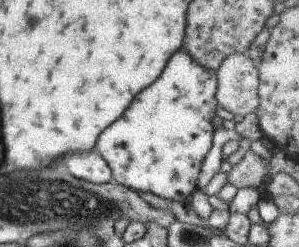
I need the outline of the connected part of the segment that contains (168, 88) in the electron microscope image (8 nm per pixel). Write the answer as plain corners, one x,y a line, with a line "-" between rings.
179,50
163,74
135,96
129,110
101,132
94,149
111,168
113,182
188,203
197,189
201,164
213,145
215,127
211,121
215,109
220,108
215,98
217,84
216,72
207,71

